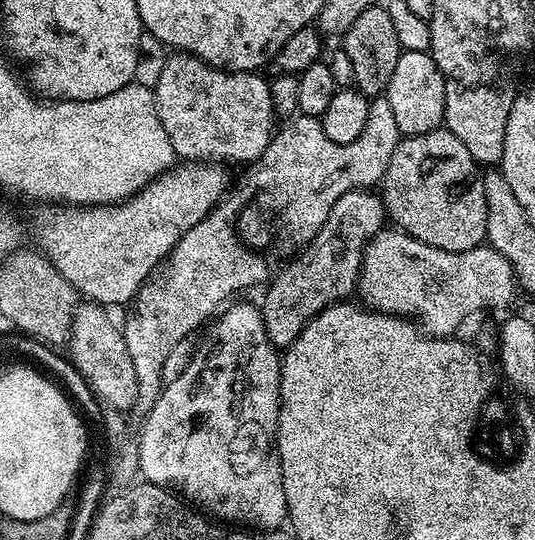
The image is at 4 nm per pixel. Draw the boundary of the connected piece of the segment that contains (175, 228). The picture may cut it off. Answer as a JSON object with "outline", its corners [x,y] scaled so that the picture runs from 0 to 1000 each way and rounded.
{"outline":[[[350,300],[327,304],[307,317],[297,330],[286,330],[279,341],[230,374],[204,381],[135,381],[129,378],[86,378],[64,404],[71,424],[71,448],[77,469],[103,493],[146,539],[155,554],[193,570],[249,561],[258,539],[273,528],[277,517],[316,478],[325,456],[406,374],[422,365],[434,343],[434,330],[422,324],[424,309],[404,300]]]}

